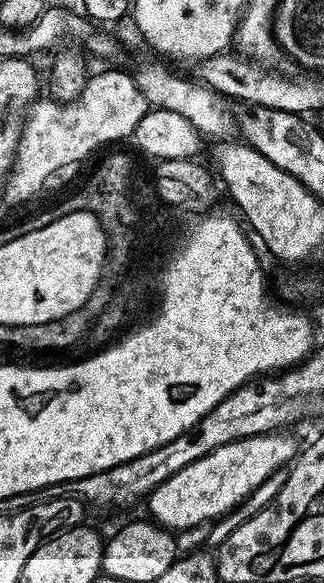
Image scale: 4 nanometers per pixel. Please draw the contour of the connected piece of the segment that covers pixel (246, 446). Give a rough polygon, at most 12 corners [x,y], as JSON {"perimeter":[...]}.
{"perimeter":[[287,432],[193,460],[146,499],[172,532],[237,509],[294,463]]}

